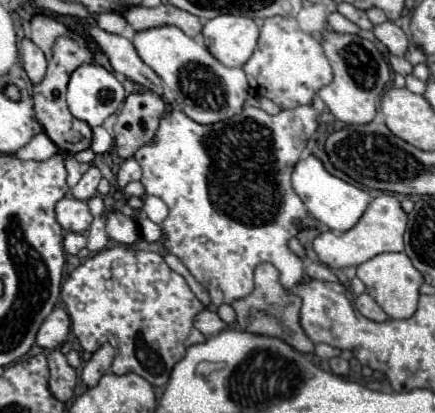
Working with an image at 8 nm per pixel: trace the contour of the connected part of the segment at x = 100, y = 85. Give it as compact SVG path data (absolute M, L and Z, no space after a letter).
M81 65L79 69L75 69L75 73L69 79L69 87L67 87L67 103L71 113L85 121L89 127L97 127L103 125L103 121L113 115L119 105L125 101L125 91L123 85L117 81L117 77L103 69L101 65Z

